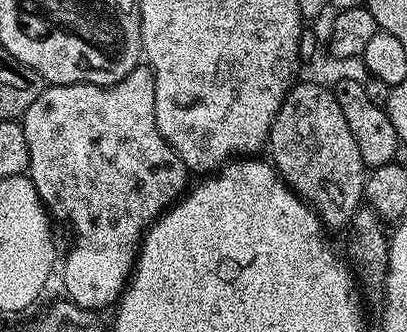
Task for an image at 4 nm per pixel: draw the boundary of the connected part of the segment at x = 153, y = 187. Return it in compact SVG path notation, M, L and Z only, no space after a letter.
M139 66L135 70L131 70L131 74L127 74L127 78L123 78L119 82L115 82L114 84L109 84L105 88L103 86L99 86L98 84L51 84L48 85L41 93L39 94L39 98L35 98L35 102L31 102L31 106L27 106L27 110L25 111L25 115L23 119L20 121L21 129L23 130L23 134L27 134L27 154L29 155L29 170L28 177L33 181L35 186L35 190L38 191L38 196L45 204L46 209L52 217L54 221L65 219L67 223L69 223L69 228L73 231L73 241L69 244L69 253L64 253L63 263L59 268L59 276L61 272L61 284L65 287L64 295L68 297L68 299L73 300L78 304L80 308L85 308L88 312L97 312L98 310L102 310L101 308L109 308L112 309L114 305L116 305L117 301L121 298L121 293L125 291L125 285L128 284L130 276L133 275L133 265L135 263L135 253L141 243L141 237L145 234L145 229L149 227L150 224L156 221L157 217L161 215L162 212L165 211L166 208L173 207L174 204L177 203L178 200L181 199L182 196L185 195L187 191L187 185L191 180L191 173L188 168L186 168L184 162L180 160L175 154L175 150L166 142L163 138L163 134L159 134L159 126L155 122L155 78L153 77L153 70L148 66Z

